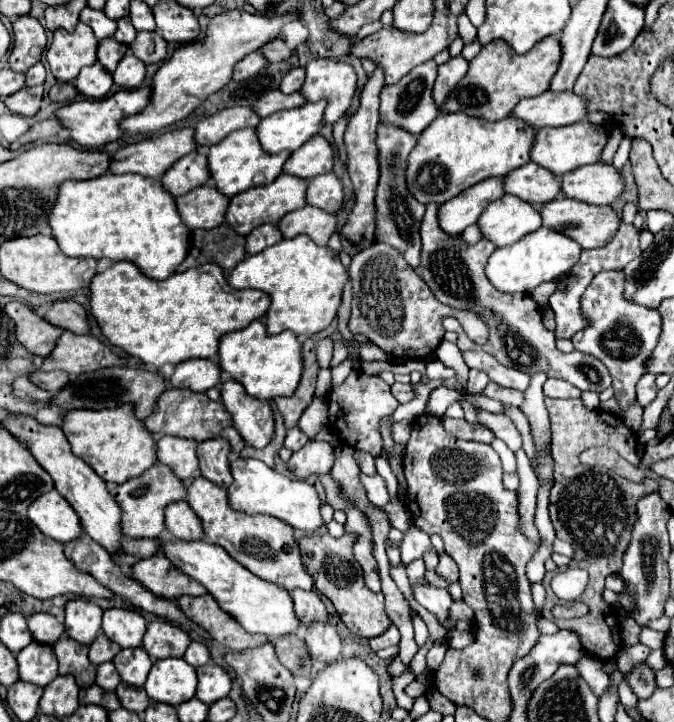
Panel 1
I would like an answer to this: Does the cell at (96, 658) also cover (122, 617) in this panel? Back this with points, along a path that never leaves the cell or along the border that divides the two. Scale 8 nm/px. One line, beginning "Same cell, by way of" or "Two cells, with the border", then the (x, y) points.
Two cells, with the border (101, 631), (103, 631), (103, 633), (110, 640), (113, 640), (116, 644), (119, 644), (123, 649)

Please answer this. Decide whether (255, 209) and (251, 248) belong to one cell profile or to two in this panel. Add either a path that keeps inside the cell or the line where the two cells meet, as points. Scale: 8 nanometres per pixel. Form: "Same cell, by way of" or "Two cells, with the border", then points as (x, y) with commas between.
Two cells, with the border (245, 237), (252, 230), (254, 230), (254, 228), (258, 228), (258, 226), (262, 226), (262, 224), (268, 223), (278, 225)

